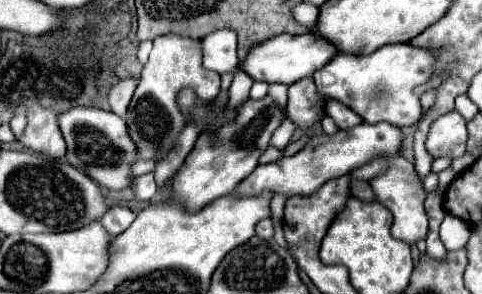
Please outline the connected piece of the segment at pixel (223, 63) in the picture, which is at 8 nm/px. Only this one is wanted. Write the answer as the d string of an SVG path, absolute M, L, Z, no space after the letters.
M221 29L221 31L209 33L201 41L201 49L203 49L203 67L205 69L211 69L211 71L223 75L223 73L229 73L239 67L235 31Z

